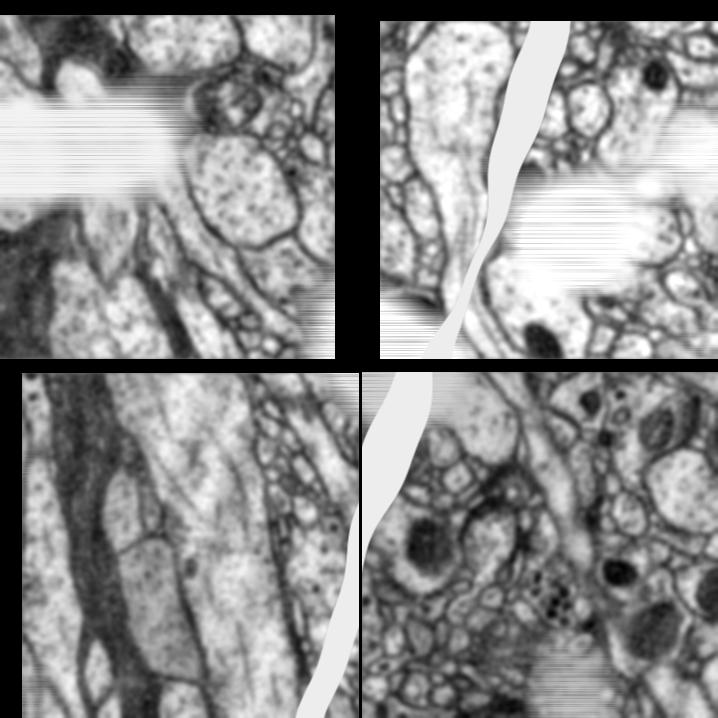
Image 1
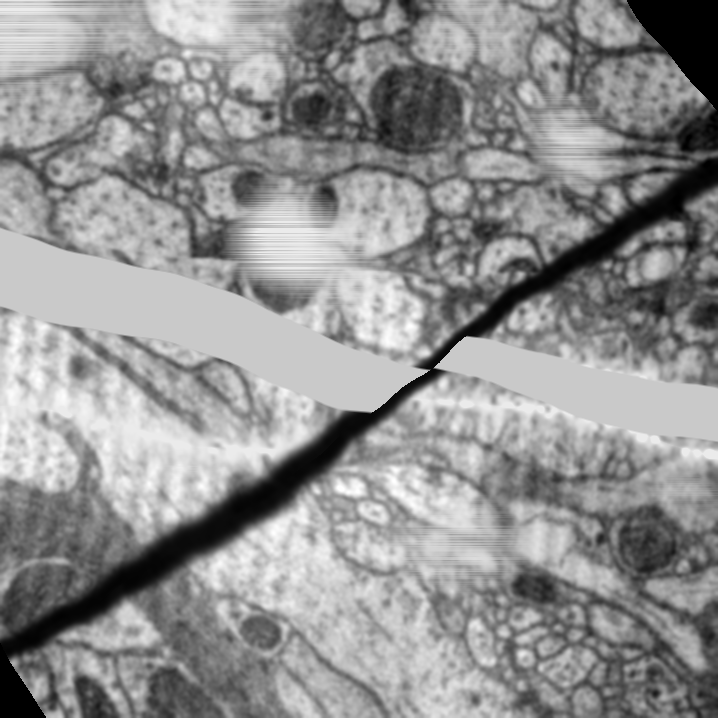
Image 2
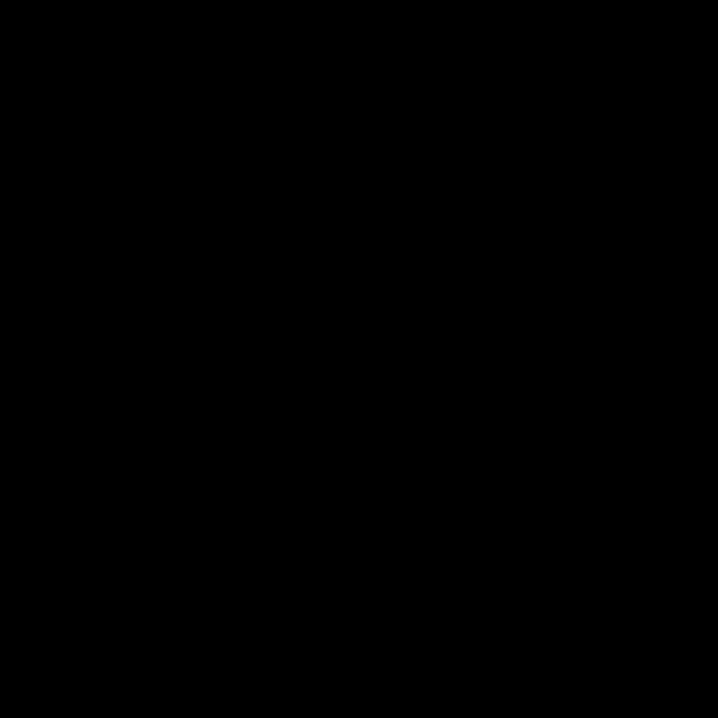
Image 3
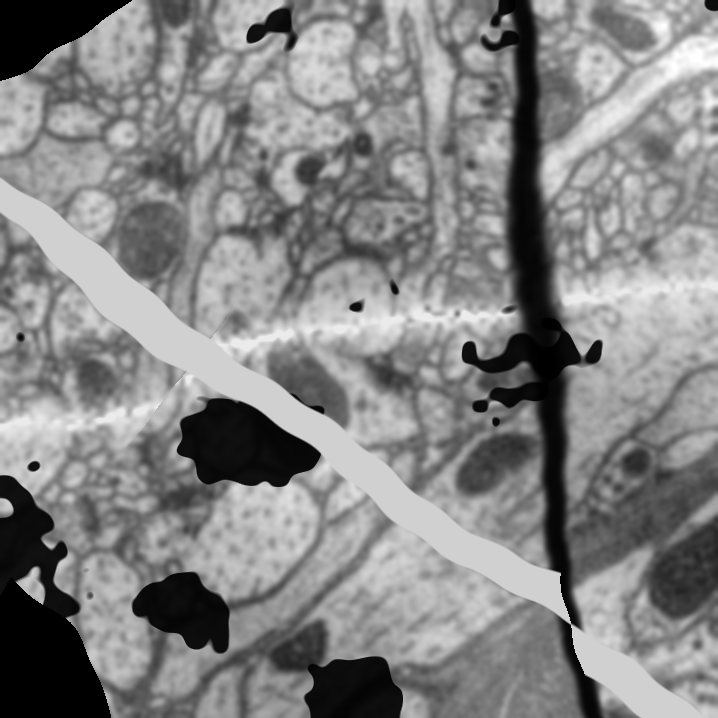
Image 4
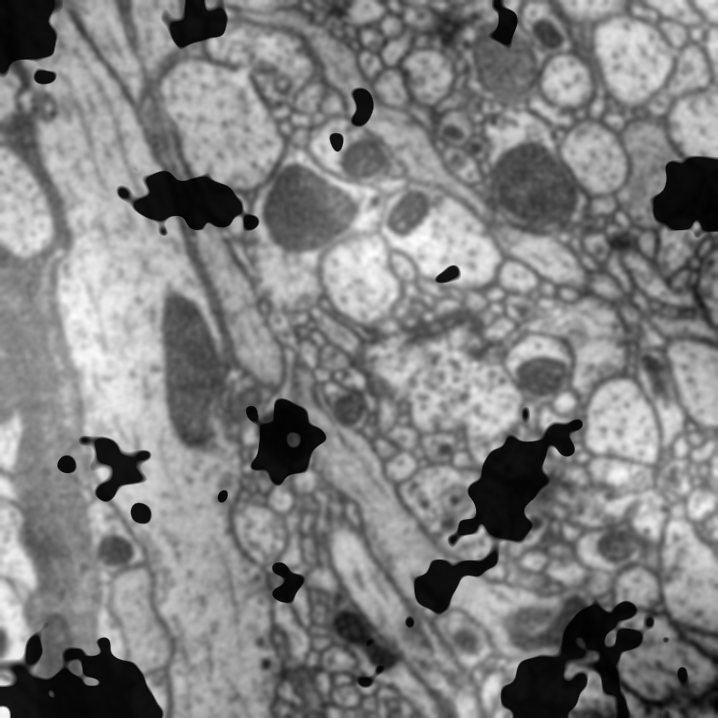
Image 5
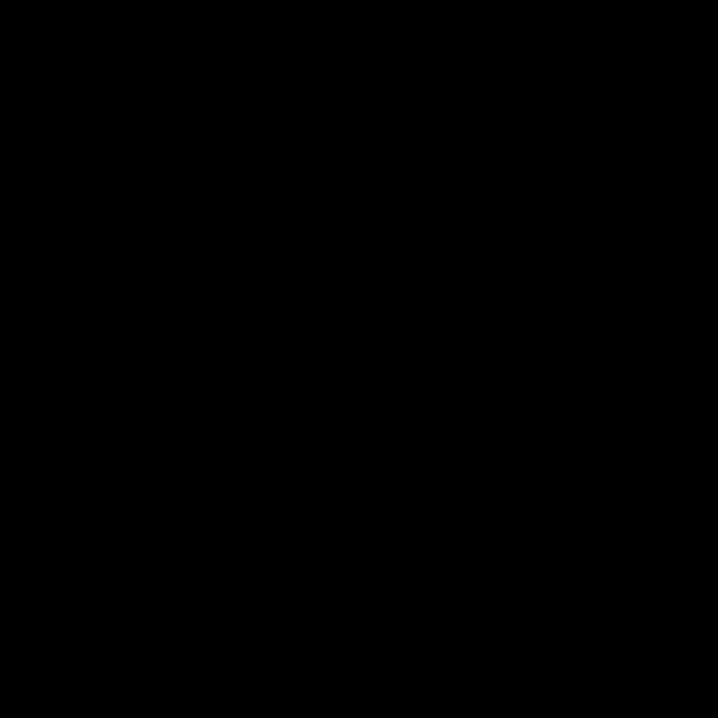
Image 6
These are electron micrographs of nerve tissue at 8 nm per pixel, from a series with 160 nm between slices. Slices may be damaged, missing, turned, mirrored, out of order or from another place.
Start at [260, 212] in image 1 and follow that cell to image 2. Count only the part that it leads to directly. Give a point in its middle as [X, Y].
[120, 231]

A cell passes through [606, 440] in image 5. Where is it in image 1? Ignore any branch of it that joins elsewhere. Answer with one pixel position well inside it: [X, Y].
[685, 490]

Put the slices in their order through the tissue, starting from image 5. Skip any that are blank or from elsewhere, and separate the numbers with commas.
5, 2, 4, 1

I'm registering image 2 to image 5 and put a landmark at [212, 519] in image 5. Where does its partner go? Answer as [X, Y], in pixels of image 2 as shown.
[320, 561]

